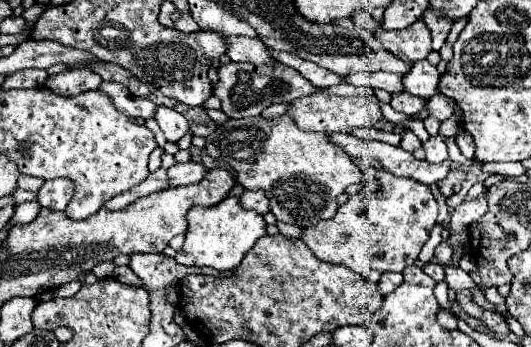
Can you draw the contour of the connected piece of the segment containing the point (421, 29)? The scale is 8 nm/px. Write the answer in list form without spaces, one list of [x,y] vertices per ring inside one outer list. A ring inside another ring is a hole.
[[[422,19],[412,23],[408,29],[400,29],[400,31],[386,31],[382,29],[382,23],[378,23],[376,39],[392,55],[408,63],[422,61],[432,51],[432,37]]]

